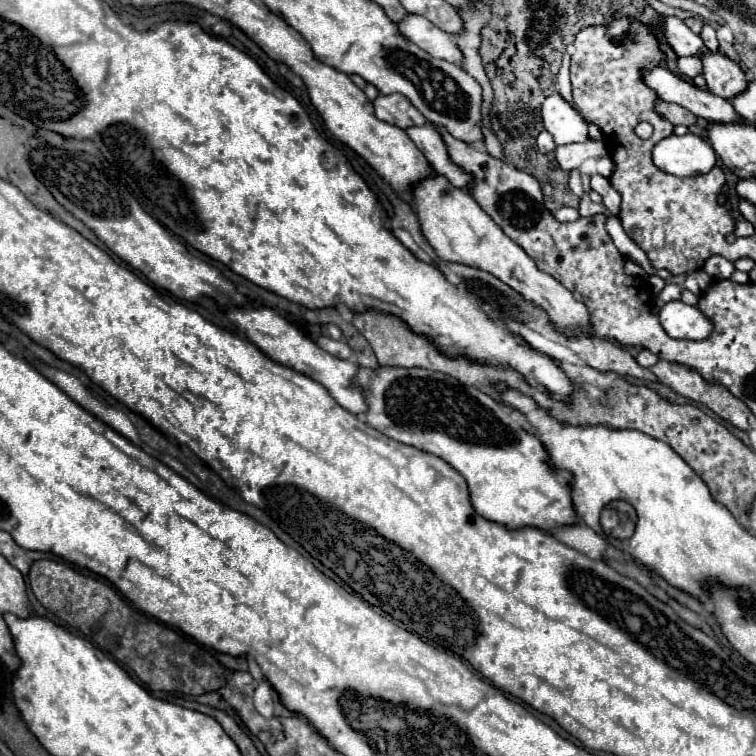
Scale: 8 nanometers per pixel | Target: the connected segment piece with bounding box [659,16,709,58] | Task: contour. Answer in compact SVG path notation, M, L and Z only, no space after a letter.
M661 16L659 20L665 40L669 42L669 46L679 54L679 56L697 56L701 58L703 54L709 52L709 48L705 46L705 42L699 38L699 34L691 32L683 20L679 18L669 18L669 16Z

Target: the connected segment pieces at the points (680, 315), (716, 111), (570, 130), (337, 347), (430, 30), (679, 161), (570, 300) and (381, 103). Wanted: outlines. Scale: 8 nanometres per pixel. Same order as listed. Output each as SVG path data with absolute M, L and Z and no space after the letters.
M681 300L665 304L659 312L659 320L671 338L705 340L713 332L713 322L697 306L683 304Z
M657 66L651 72L643 74L643 80L649 88L653 88L661 100L675 102L695 116L705 118L707 122L715 124L729 124L729 122L745 122L729 100L711 94L709 90L701 90L689 82L683 82L679 76L669 72L667 68Z
M557 92L541 104L541 118L545 130L555 138L557 146L585 142L589 138L589 122L581 116L581 112L577 112L577 106L569 104Z
M319 336L317 338L317 346L321 346L323 350L327 350L329 354L341 358L341 360L349 360L353 356L353 350L347 342L343 340L333 340L333 338L327 338L327 336Z
M409 14L401 24L399 24L401 34L411 40L413 44L417 44L419 48L423 48L425 52L429 52L435 58L447 60L447 62L455 62L461 64L463 54L459 50L459 46L455 44L453 36L443 32L441 28L437 28L433 22L425 20L423 16L417 14Z
M691 132L685 136L671 134L653 148L653 162L675 176L699 176L715 166L717 154L703 136Z
M437 174L435 178L427 178L413 188L413 202L417 208L421 230L441 260L459 262L493 274L515 292L519 292L527 302L543 308L549 314L549 322L555 326L555 330L563 332L569 338L591 334L587 308L577 302L561 282L541 272L525 254L525 250L515 244L467 192L453 188L447 178Z
M379 94L373 106L379 120L403 130L411 126L423 126L427 122L425 116L421 116L421 112L403 94Z

